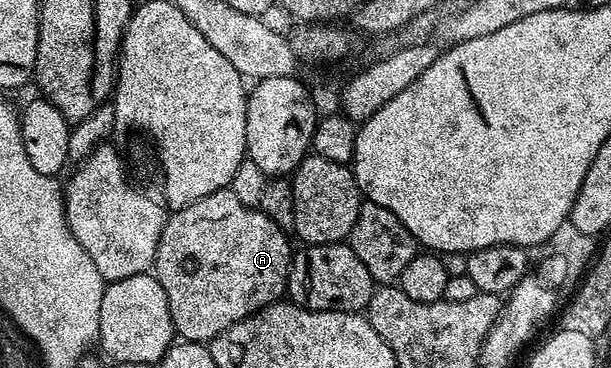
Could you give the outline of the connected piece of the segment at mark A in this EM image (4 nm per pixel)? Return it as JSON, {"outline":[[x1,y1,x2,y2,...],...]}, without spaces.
{"outline":[[229,188,220,189,211,195,203,195,203,199,195,199,195,203,170,212,166,216,163,231,159,235,157,254,153,260,152,272,155,274,157,282,163,287,163,295,167,295,167,307,171,311,174,334,183,341,208,343,213,338,218,337,223,331,227,331,227,327,247,319,252,313,256,313,258,309,266,309,269,305,282,300,287,293,289,267,293,263,293,254,295,252,294,246,289,246,289,241,285,237,288,237,286,230,279,228,261,208,239,203,239,199]]}

